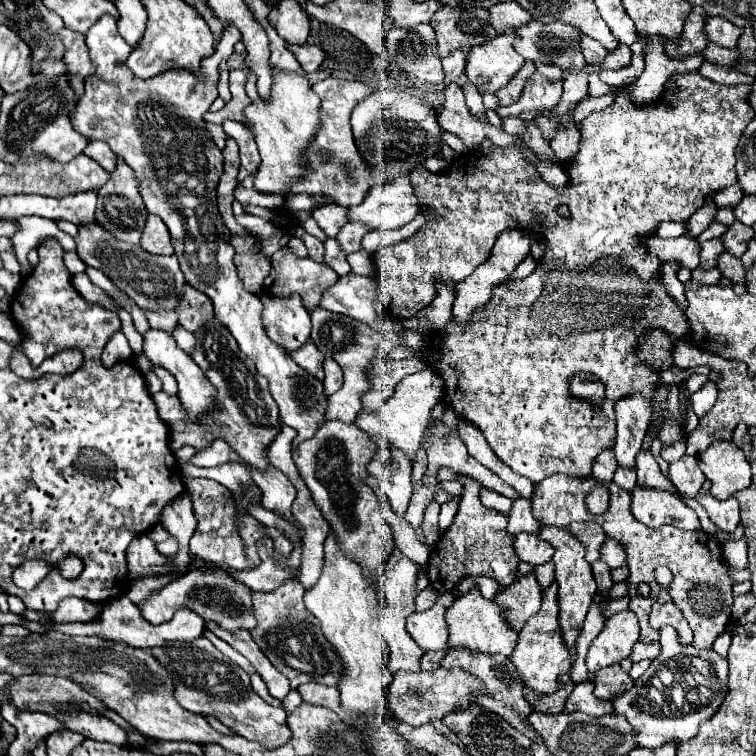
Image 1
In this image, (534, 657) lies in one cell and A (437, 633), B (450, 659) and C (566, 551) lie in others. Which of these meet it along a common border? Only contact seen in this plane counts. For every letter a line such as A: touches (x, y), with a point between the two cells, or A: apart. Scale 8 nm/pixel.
A: apart
B: touches (515, 672)
C: touches (558, 624)

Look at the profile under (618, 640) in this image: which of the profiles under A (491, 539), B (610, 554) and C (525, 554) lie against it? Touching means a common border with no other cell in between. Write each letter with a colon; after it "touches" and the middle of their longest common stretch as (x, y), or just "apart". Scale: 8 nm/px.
A: apart
B: apart
C: apart

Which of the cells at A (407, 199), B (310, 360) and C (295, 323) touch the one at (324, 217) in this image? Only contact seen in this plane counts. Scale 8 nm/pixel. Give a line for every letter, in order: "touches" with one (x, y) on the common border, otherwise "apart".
A: touches (346, 215)
B: apart
C: apart

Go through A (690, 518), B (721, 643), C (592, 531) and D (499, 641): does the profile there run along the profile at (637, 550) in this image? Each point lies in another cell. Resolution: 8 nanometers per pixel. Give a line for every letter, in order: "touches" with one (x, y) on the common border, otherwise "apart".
A: touches (656, 528)
B: touches (718, 636)
C: touches (602, 528)
D: apart

